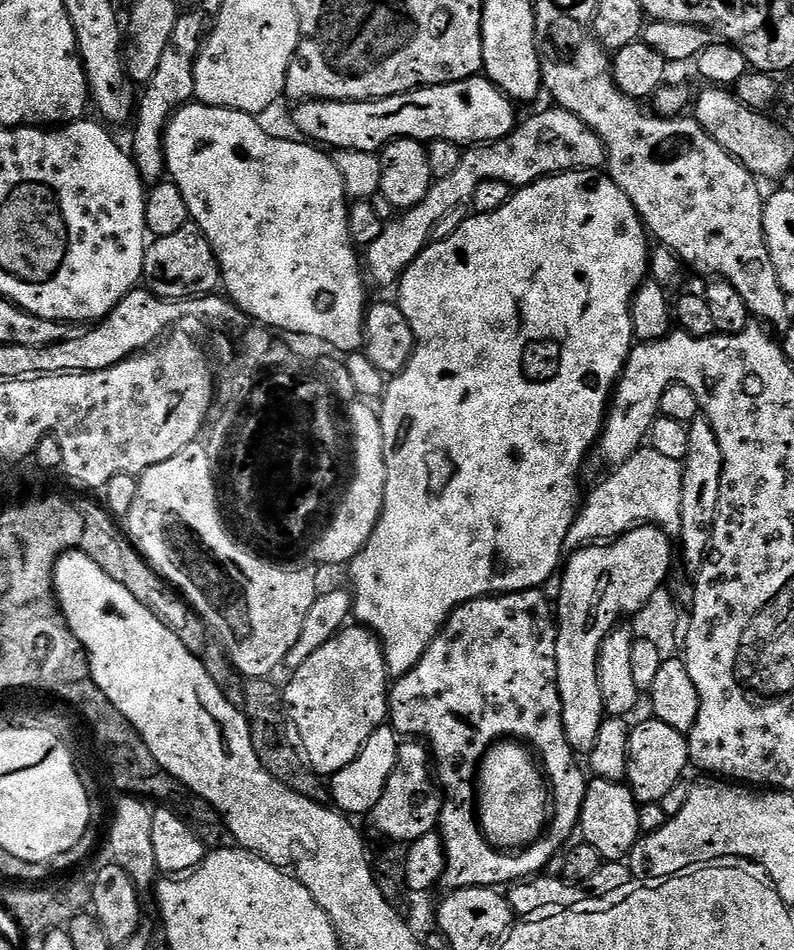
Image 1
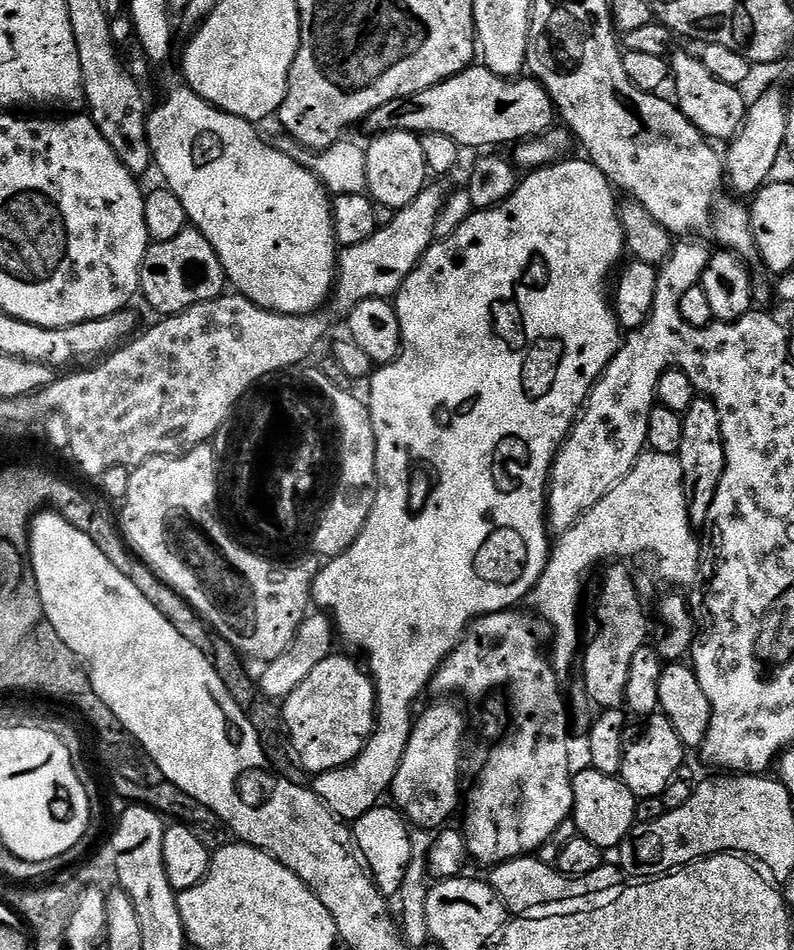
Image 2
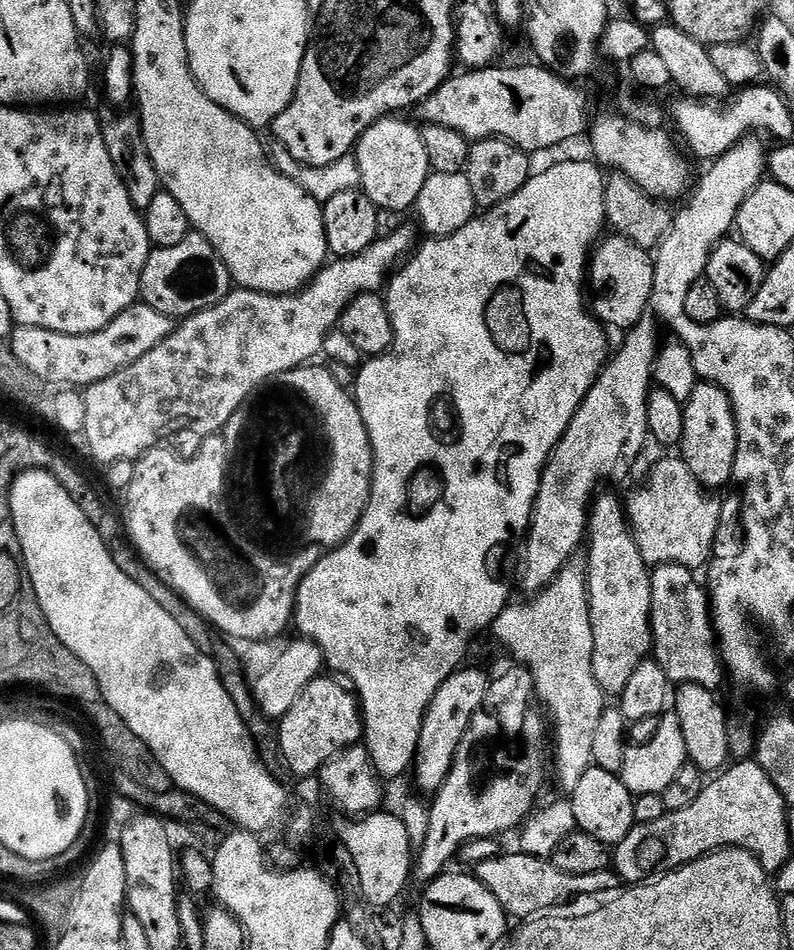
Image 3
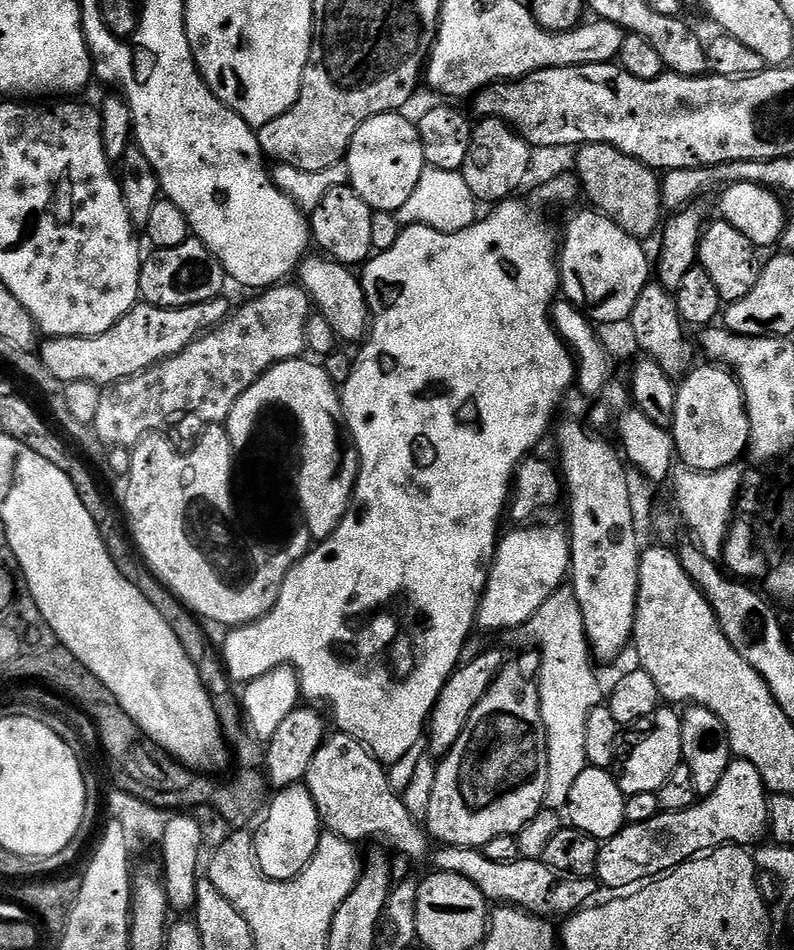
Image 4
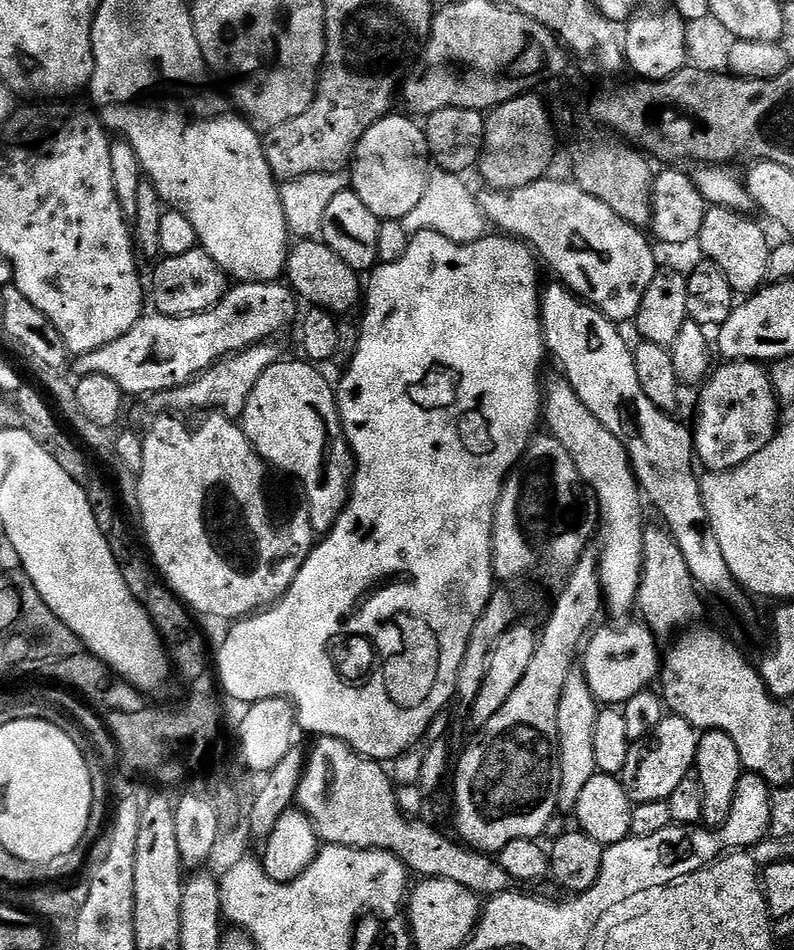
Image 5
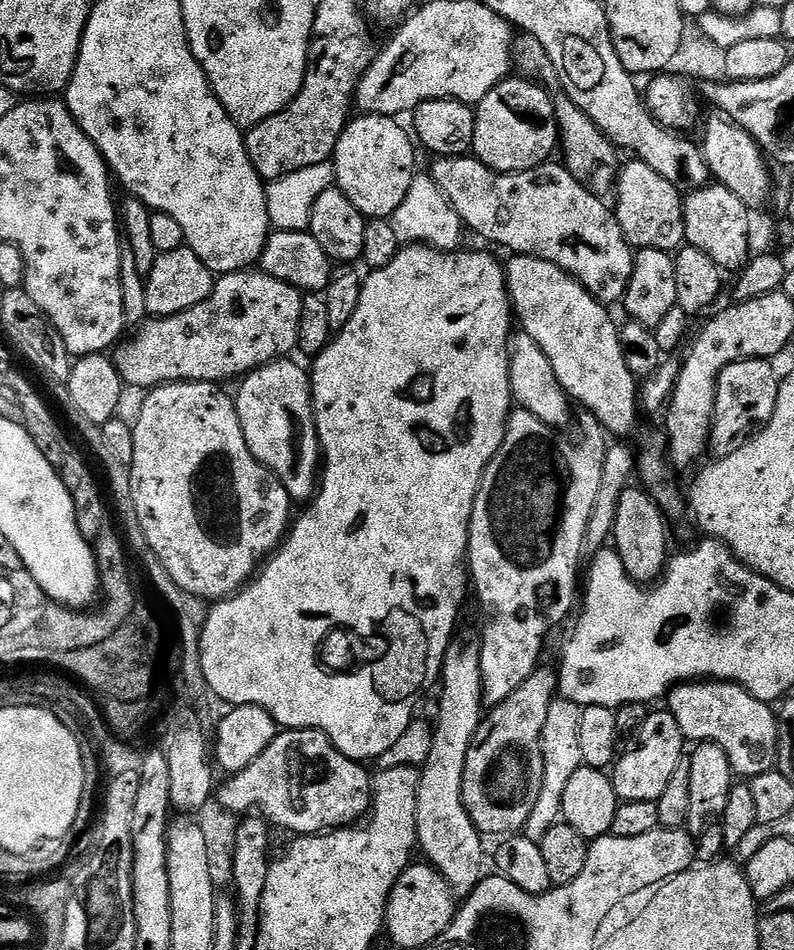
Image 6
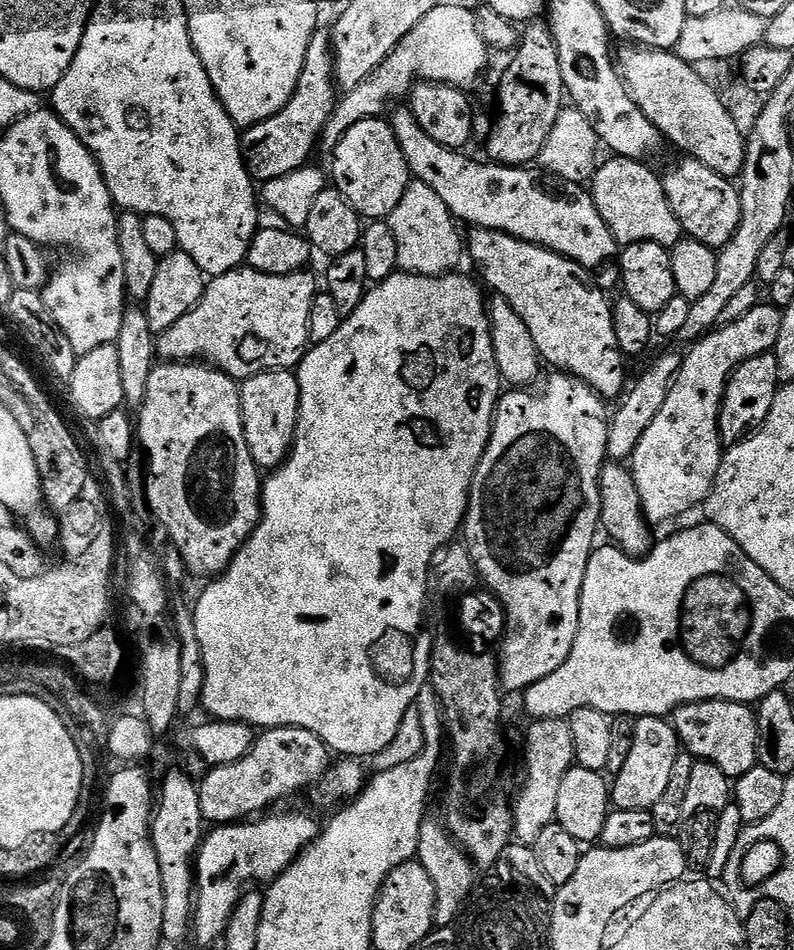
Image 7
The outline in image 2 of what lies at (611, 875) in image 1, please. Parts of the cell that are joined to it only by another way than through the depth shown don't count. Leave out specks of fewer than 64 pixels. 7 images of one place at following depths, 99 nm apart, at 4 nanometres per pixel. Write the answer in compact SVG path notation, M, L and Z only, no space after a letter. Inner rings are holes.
M535 855L520 856L517 860L495 865L491 869L492 888L515 919L537 920L562 918L570 914L590 914L594 910L606 910L606 906L614 906L614 902L622 898L626 887L626 872L615 863L612 865L612 862L606 862L598 870L594 870L594 874L563 876L559 868L536 859L540 858Z

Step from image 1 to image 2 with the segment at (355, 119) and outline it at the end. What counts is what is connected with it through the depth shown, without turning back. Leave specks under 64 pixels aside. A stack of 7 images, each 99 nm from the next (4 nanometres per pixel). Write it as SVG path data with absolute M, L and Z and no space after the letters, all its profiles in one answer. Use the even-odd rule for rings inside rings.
M473 66L464 72L459 72L454 78L442 82L438 86L430 86L418 94L409 96L407 100L395 100L386 102L386 106L378 106L374 114L370 114L366 121L366 127L372 134L381 132L441 132L446 138L454 138L454 142L460 144L461 149L484 148L480 150L492 150L495 144L515 145L517 142L532 139L533 136L543 136L549 128L553 127L558 113L548 97L548 92L535 79L500 77L485 66Z

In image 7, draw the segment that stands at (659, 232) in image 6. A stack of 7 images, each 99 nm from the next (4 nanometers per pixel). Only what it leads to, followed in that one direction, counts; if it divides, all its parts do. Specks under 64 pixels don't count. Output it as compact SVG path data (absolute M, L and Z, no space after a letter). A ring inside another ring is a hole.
M612 156L608 158L608 161L606 160L597 167L596 175L590 181L590 191L594 206L598 206L598 214L602 214L602 222L606 222L606 226L610 226L617 245L658 242L658 246L672 249L682 239L682 229L670 202L666 198L663 179L659 175L655 176L647 168L647 163L621 156Z

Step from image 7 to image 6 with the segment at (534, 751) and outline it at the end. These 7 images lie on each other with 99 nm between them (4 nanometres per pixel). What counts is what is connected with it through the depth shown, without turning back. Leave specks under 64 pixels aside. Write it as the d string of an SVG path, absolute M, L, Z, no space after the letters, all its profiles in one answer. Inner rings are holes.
M563 698L552 701L550 714L546 714L546 726L542 726L540 751L544 753L544 773L542 774L542 788L538 794L538 802L534 802L534 810L530 810L530 818L522 829L522 835L537 842L550 830L550 826L561 823L562 794L566 794L566 785L570 778L584 764L582 746L578 742L580 733L581 705Z

